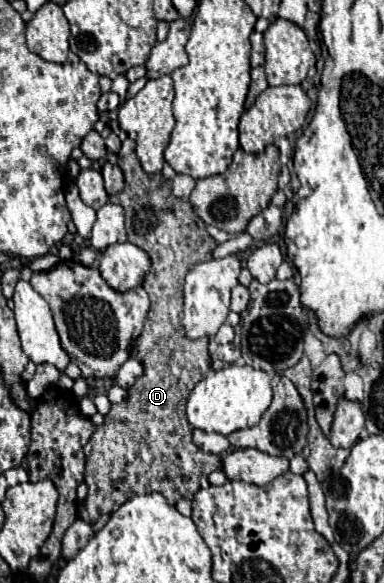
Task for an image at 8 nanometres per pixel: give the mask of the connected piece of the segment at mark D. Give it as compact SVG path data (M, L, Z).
M125 139L121 145L119 167L125 173L125 189L109 201L119 203L125 209L129 241L139 245L151 257L151 269L143 281L143 289L151 299L151 309L145 329L133 347L133 357L139 357L145 373L129 389L129 399L111 407L105 423L95 429L91 441L85 445L85 483L89 495L79 509L79 517L89 523L97 521L101 509L113 513L131 499L131 493L141 495L147 493L147 489L149 493L161 493L171 505L179 501L179 491L181 497L191 499L195 491L201 489L201 481L207 479L205 473L209 475L223 469L217 455L203 453L191 441L193 429L185 415L185 403L195 383L199 383L211 369L211 359L207 353L207 339L187 341L181 325L183 277L193 265L209 261L217 243L209 237L205 223L199 221L191 205L171 193L171 181L161 173L143 173L131 139Z

